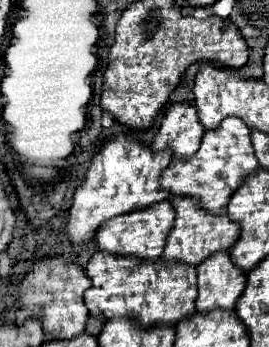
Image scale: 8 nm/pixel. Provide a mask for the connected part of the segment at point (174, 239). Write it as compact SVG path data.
M169 198L175 208L175 224L167 236L163 258L181 260L191 266L199 266L207 256L215 252L229 252L239 236L239 226L229 220L227 214L209 214L197 204L197 198Z

